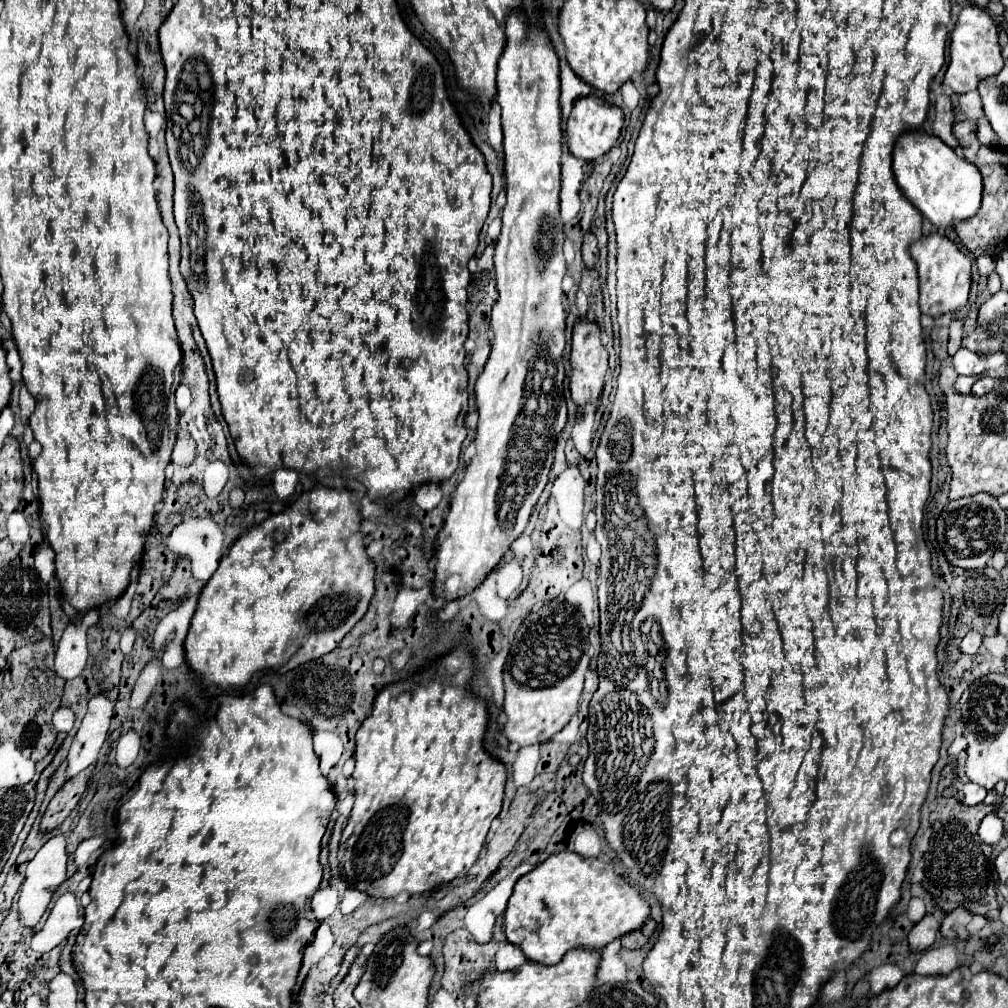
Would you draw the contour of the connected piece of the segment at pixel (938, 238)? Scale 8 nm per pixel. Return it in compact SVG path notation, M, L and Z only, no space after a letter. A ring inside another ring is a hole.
M938 232L916 240L916 244L910 246L910 256L918 266L920 310L932 318L942 316L946 312L962 310L970 292L970 268L972 268L970 258L950 238Z

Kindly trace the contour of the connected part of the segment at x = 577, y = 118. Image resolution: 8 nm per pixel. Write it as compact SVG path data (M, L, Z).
M594 94L580 98L574 102L572 114L568 118L568 148L576 158L592 162L592 160L600 158L602 154L606 154L616 144L622 124L624 124L624 114L618 106L604 102L604 100L596 98Z

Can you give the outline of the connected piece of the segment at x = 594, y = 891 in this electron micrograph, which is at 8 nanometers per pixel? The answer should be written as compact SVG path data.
M560 852L548 856L514 884L504 912L504 932L508 942L520 946L528 960L558 964L568 950L602 950L608 942L642 928L648 918L648 902L614 872L610 862Z

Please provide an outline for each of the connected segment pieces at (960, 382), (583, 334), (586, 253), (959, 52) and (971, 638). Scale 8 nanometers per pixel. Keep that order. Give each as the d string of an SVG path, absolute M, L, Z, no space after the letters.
M970 376L970 378L956 378L954 382L954 392L958 394L970 394L972 384L978 380L978 376Z
M586 320L576 322L572 334L572 376L570 392L578 408L600 404L604 388L604 374L608 370L608 352L600 342L600 328Z
M588 232L584 236L584 244L582 244L582 260L586 264L588 270L592 270L598 262L598 246L596 246L596 236L592 232Z
M966 6L956 22L956 28L952 30L952 42L950 42L950 64L944 76L944 84L952 88L954 94L964 94L978 88L978 82L990 76L996 76L1004 62L1002 62L1002 48L998 44L998 28L990 14L986 10L980 10L976 6Z
M972 630L972 632L968 632L968 634L962 638L960 650L962 650L964 654L976 654L976 650L980 648L980 644L982 644L982 636Z

